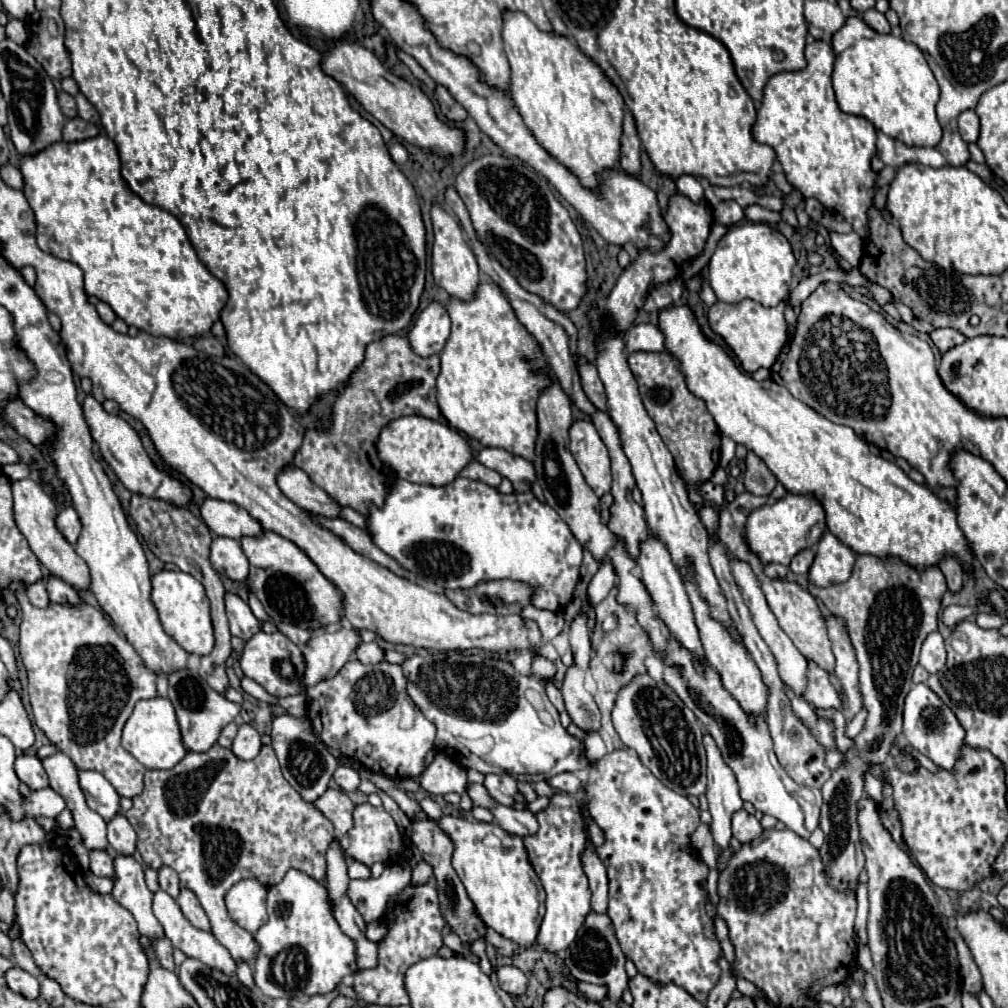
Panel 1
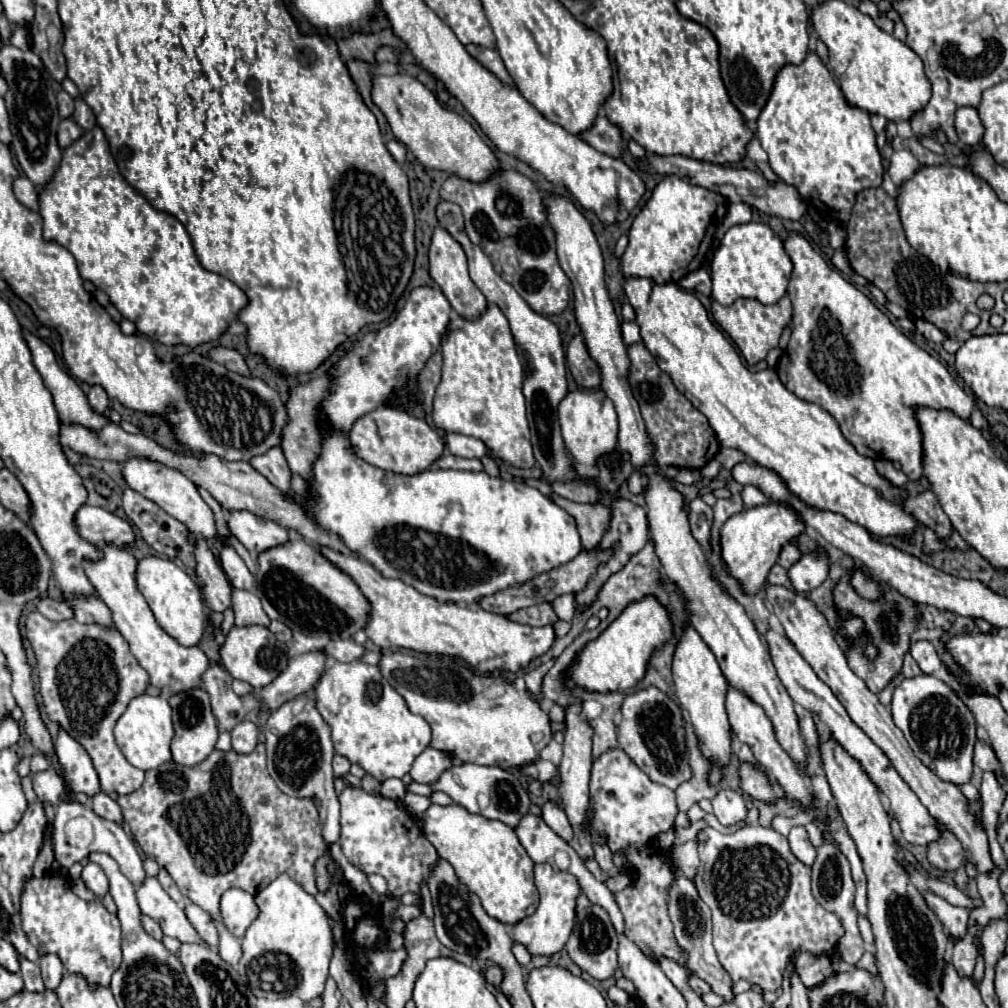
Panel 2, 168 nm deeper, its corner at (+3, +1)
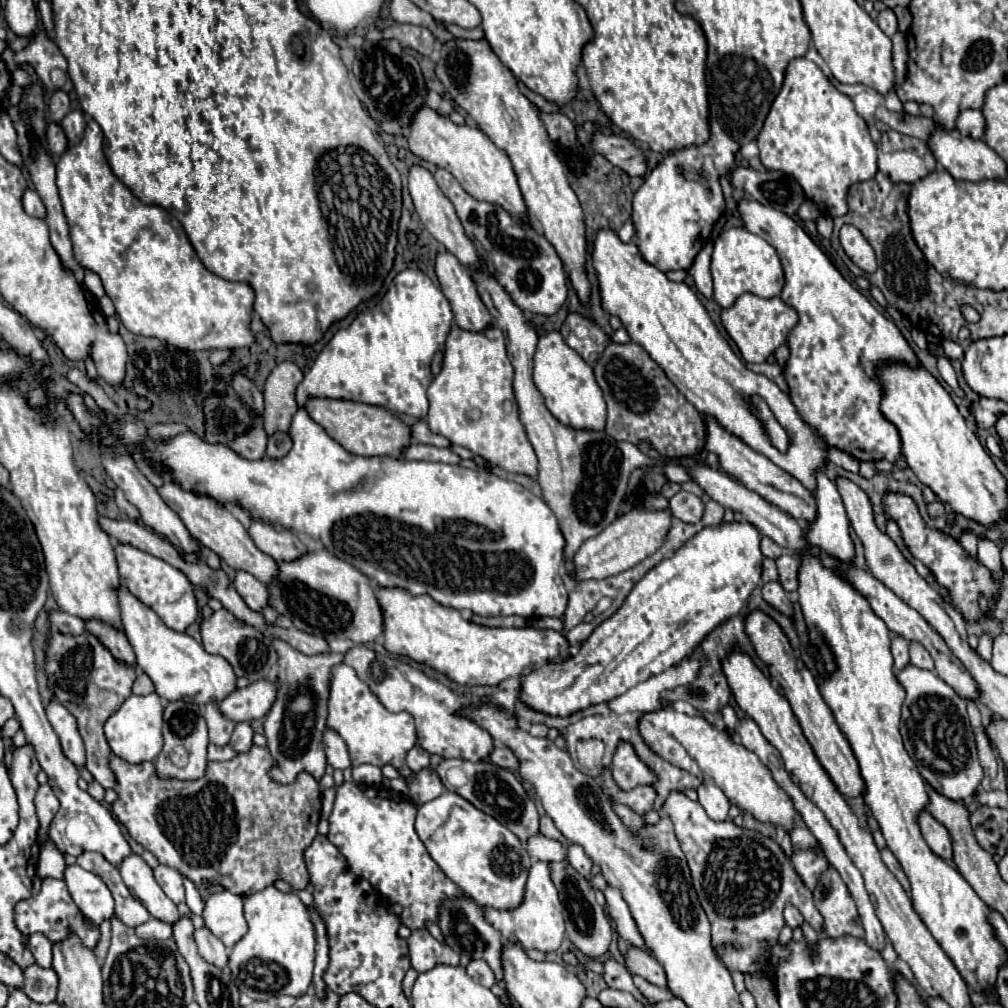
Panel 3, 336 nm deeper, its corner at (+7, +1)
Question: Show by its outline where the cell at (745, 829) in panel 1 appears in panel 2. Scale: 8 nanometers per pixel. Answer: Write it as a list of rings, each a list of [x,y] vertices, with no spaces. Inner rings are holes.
[[[729,788],[719,790],[717,796],[713,798],[713,814],[725,828],[741,824],[747,818],[747,808],[745,808],[743,796]]]

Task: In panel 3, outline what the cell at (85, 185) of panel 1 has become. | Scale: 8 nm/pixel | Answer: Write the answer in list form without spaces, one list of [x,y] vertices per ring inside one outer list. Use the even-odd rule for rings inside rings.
[[[87,120],[83,140],[71,146],[57,162],[57,188],[71,230],[75,260],[101,276],[107,296],[113,300],[117,316],[129,332],[153,336],[181,350],[245,348],[255,342],[251,332],[255,290],[247,282],[229,282],[209,272],[195,254],[183,226],[167,210],[143,204],[111,172],[103,154],[103,132],[95,120]]]

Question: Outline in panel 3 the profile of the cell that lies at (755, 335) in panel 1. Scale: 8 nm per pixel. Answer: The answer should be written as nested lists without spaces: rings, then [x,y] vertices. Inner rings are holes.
[[[743,294],[737,298],[737,302],[731,308],[723,310],[721,322],[727,334],[733,338],[733,342],[741,350],[741,356],[745,362],[765,362],[781,344],[785,344],[787,334],[799,322],[799,316],[779,296],[759,298],[755,294]]]

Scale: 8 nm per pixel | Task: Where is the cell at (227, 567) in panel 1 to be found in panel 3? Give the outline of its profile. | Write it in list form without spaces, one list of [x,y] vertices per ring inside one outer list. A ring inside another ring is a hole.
[[[239,570],[235,576],[235,588],[251,610],[263,610],[269,604],[267,586],[243,570]]]

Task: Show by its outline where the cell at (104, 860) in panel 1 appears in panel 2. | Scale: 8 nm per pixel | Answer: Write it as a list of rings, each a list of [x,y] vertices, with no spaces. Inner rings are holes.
[[[89,862],[85,868],[83,868],[83,874],[81,874],[83,882],[87,884],[87,888],[91,892],[95,892],[97,896],[103,896],[109,888],[109,882],[107,882],[107,876],[103,874],[103,868],[101,866],[95,866],[95,862]]]

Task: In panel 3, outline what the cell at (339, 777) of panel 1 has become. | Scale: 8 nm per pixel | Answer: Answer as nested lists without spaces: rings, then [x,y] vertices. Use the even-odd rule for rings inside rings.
[[[325,728],[325,732],[323,732],[323,748],[325,748],[325,754],[327,754],[327,762],[333,768],[345,770],[345,768],[351,766],[347,744],[343,742],[343,738],[339,738],[339,734],[335,734],[335,730]]]

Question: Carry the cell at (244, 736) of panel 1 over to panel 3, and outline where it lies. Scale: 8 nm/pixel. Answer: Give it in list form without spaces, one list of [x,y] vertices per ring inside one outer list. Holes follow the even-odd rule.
[[[247,722],[235,724],[233,736],[231,736],[231,746],[235,752],[247,752],[253,746],[253,728]]]

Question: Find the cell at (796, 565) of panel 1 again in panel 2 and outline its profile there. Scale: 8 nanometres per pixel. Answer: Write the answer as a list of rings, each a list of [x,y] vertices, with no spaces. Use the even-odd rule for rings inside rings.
[[[789,542],[789,544],[785,544],[783,550],[781,550],[779,564],[781,564],[783,568],[791,568],[791,566],[801,558],[801,556],[803,556],[803,554],[801,554],[799,546],[795,546],[795,542]]]

